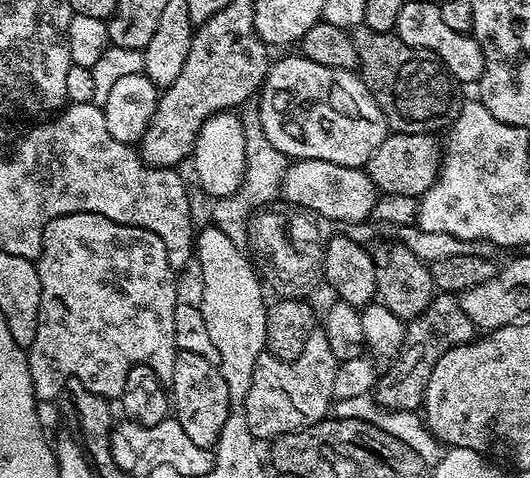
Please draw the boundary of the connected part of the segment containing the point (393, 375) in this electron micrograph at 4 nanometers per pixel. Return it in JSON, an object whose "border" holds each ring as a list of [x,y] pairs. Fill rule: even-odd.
{"border":[[[438,292],[433,302],[418,317],[408,322],[405,331],[404,352],[397,365],[384,370],[383,376],[375,386],[375,400],[389,412],[407,411],[412,413],[422,408],[427,383],[431,383],[431,371],[435,371],[435,363],[447,355],[457,345],[468,345],[474,340],[475,327],[471,319],[467,319],[467,311],[463,311],[460,300],[452,293]]]}

